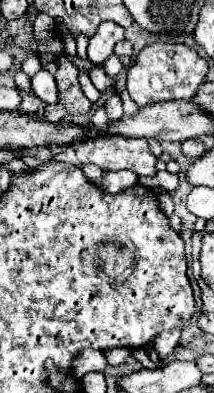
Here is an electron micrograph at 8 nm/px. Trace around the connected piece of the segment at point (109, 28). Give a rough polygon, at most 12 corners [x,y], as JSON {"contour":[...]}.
{"contour":[[112,21],[98,25],[90,39],[90,61],[102,63],[124,39]]}

